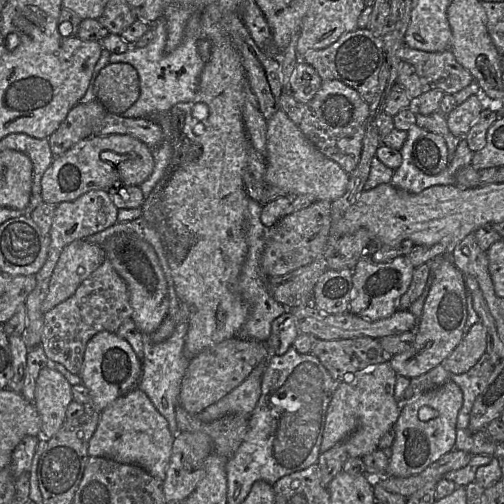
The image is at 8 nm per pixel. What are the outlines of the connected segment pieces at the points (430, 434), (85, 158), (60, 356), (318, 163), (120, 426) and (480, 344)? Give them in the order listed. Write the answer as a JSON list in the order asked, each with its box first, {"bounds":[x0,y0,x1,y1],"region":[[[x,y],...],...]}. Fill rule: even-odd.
[{"bounds":[387,381,462,477],"region":[[[452,381],[401,404],[401,412],[394,425],[395,439],[391,446],[392,455],[387,475],[409,477],[418,474],[441,456],[454,450],[457,416],[462,404],[462,391]]]},{"bounds":[42,134,154,205],"region":[[[122,134],[91,136],[80,140],[63,155],[54,158],[42,176],[42,199],[44,203],[59,205],[62,202],[74,201],[93,190],[109,190],[121,184],[140,186],[150,177],[154,167],[152,148],[133,136]],[[103,151],[113,151],[120,155],[129,154],[133,160],[111,165],[101,159]]]},{"bounds":[41,259,132,375],"region":[[[106,259],[97,270],[81,283],[71,297],[44,314],[41,346],[49,360],[62,364],[69,372],[75,375],[80,375],[85,349],[90,339],[102,331],[116,333],[121,324],[131,316],[132,306],[128,287],[111,262]]]},{"bounds":[265,109,349,202],"region":[[[281,109],[267,120],[265,160],[265,182],[267,185],[278,186],[286,190],[289,196],[307,195],[313,198],[313,202],[318,200],[332,202],[340,198],[347,189],[349,174],[335,161],[323,155]]]},{"bounds":[88,387,174,481],"region":[[[134,387],[100,412],[97,429],[89,441],[88,454],[140,466],[153,477],[163,481],[166,479],[174,439],[166,418],[140,388]]]},{"bounds":[440,322,486,374],"region":[[[478,322],[470,328],[467,335],[440,365],[451,374],[466,373],[485,354],[486,347],[486,331],[483,325]]]}]

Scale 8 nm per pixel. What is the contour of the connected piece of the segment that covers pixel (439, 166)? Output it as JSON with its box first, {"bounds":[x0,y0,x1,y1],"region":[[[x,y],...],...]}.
{"bounds":[412,132,448,174],"region":[[[433,132],[421,135],[413,146],[412,159],[425,174],[439,174],[448,165],[448,148],[443,136]]]}

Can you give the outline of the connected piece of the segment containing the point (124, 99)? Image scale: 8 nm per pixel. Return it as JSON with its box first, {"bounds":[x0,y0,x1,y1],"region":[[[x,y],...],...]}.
{"bounds":[94,62,140,115],"region":[[[126,62],[107,64],[95,79],[94,93],[109,113],[121,115],[140,96],[140,80],[136,68]]]}

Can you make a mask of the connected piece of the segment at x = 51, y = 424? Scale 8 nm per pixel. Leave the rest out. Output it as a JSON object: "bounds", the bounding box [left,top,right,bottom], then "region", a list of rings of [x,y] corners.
{"bounds":[34,367,73,441],"region":[[[44,367],[35,388],[34,405],[41,417],[39,441],[48,441],[65,423],[66,410],[73,401],[72,385],[58,371]]]}

